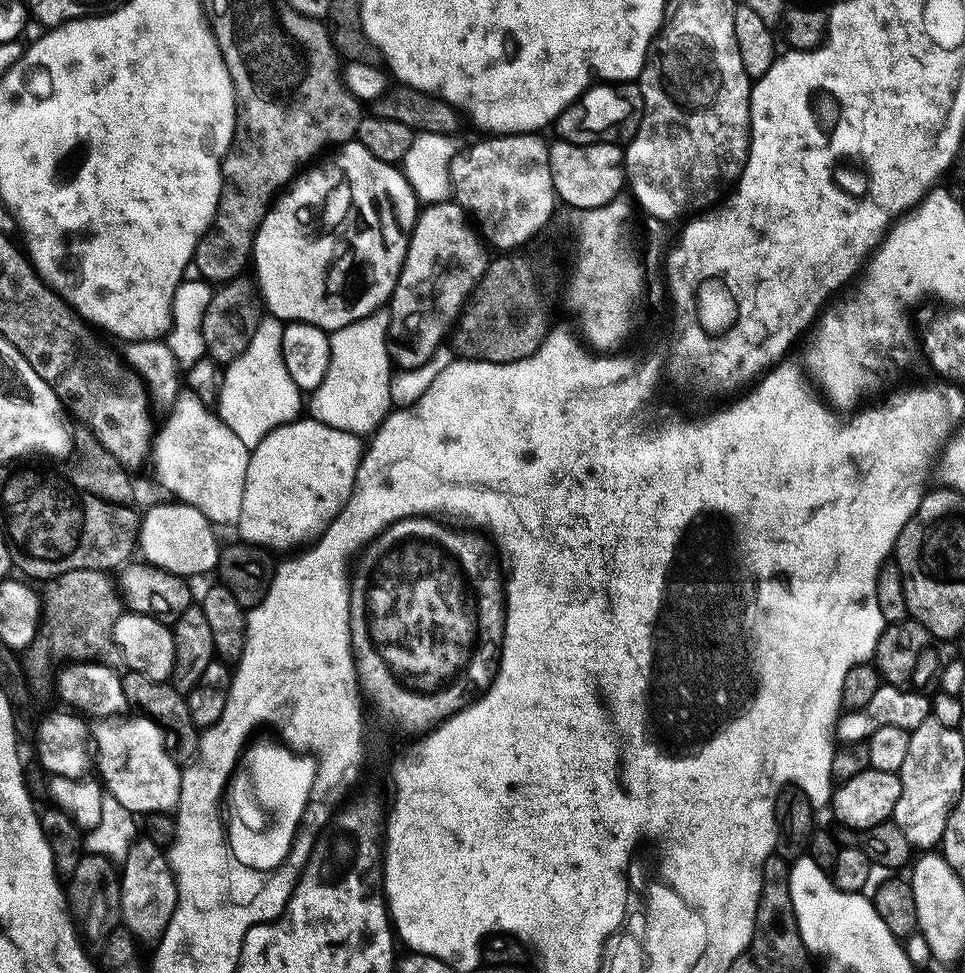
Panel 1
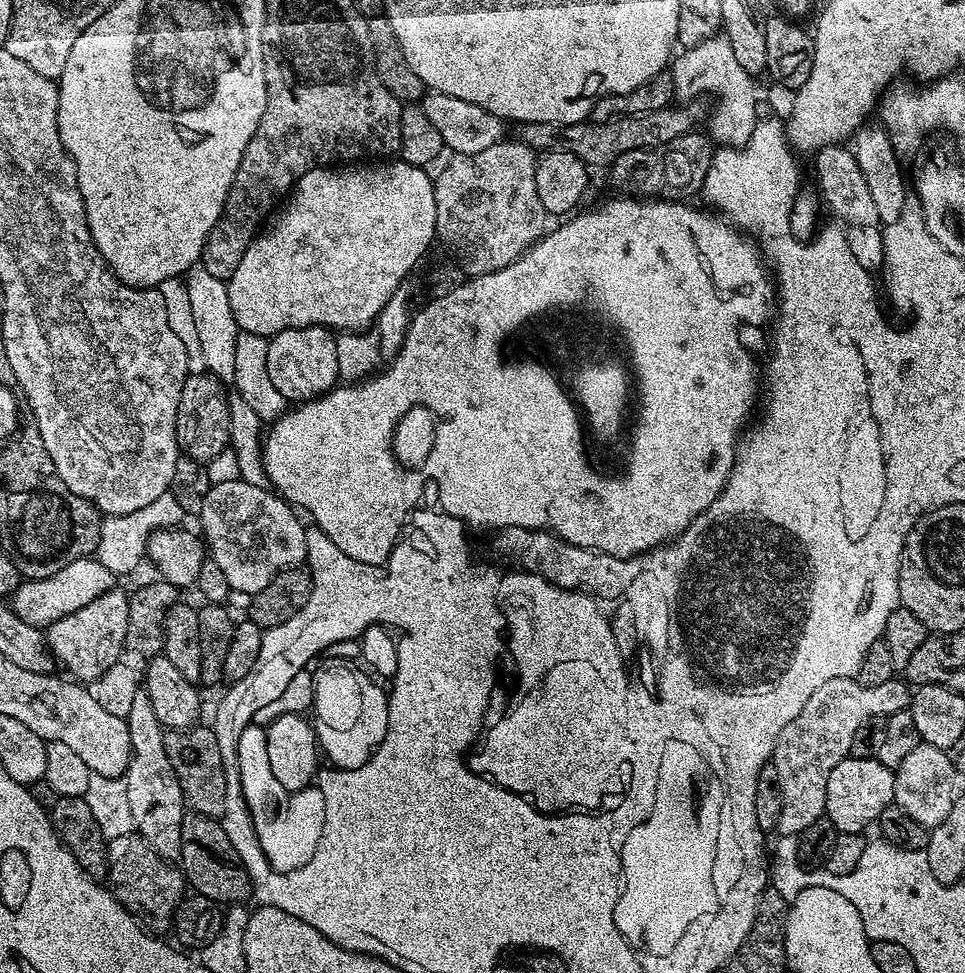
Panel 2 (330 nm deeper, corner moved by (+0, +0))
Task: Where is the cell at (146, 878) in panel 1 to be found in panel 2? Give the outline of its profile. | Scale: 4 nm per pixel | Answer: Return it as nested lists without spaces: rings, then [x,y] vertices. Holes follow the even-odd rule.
[[[143,690],[134,694],[127,721],[132,757],[123,781],[130,811],[134,813],[134,829],[146,838],[146,842],[150,842],[150,846],[154,846],[154,854],[169,862],[179,861],[182,854],[182,818],[186,811],[184,791],[174,774],[174,766],[170,766],[170,758],[166,758],[166,730],[158,722],[158,714],[154,714],[154,706],[150,706],[150,698]]]

